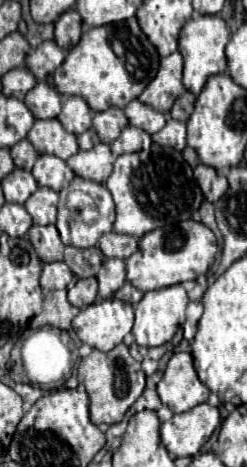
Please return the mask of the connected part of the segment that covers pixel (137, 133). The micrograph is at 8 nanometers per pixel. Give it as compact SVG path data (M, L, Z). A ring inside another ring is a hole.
M127 126L121 136L111 144L113 156L121 156L125 152L139 152L139 150L149 150L152 144L151 135L135 126Z

